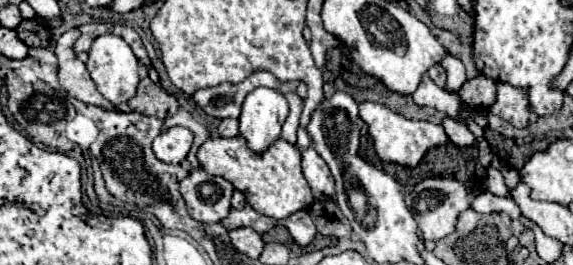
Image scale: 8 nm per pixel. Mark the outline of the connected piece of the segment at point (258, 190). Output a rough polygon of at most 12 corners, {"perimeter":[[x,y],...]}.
{"perimeter":[[209,138],[201,166],[271,218],[309,210],[301,150]]}

